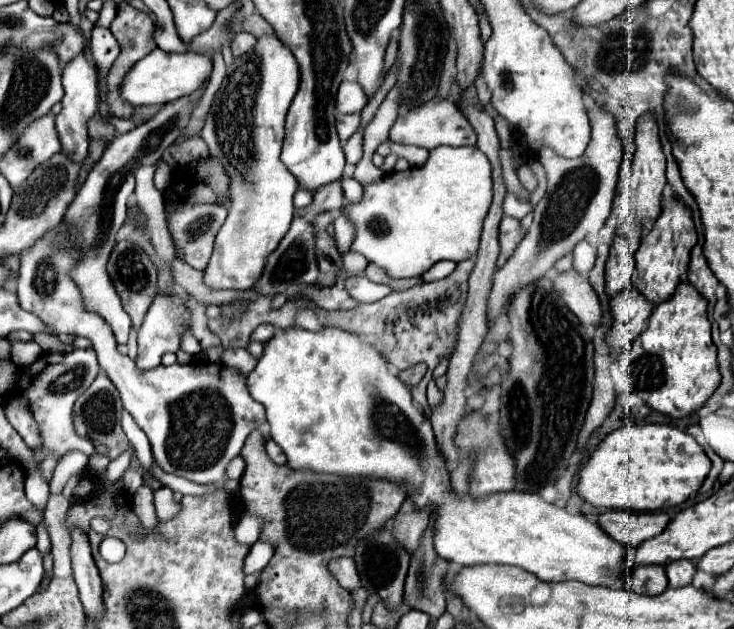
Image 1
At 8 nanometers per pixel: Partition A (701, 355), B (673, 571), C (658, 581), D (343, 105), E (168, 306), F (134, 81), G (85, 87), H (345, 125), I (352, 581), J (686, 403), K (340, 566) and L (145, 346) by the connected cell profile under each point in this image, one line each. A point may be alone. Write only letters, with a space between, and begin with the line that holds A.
A J
B
C
D
E L
F
G
H
I K

